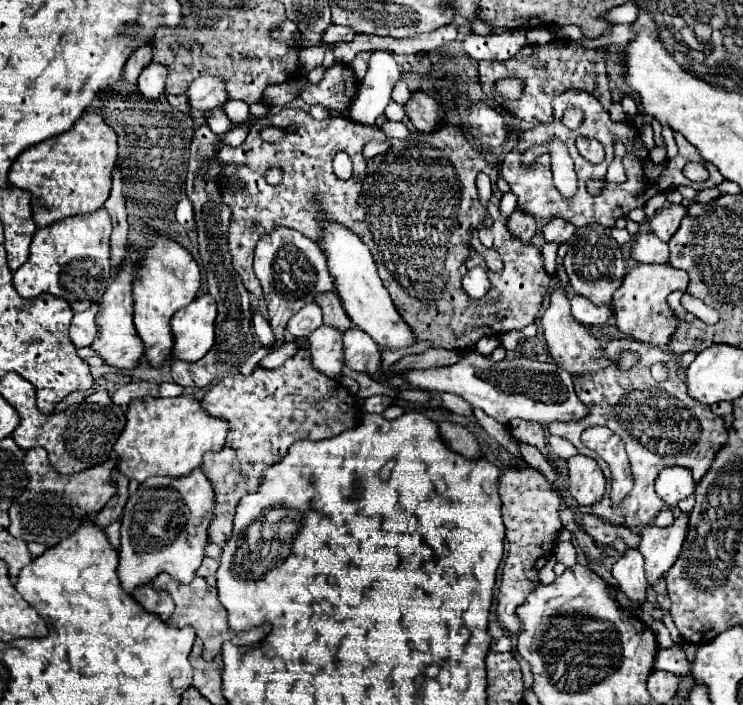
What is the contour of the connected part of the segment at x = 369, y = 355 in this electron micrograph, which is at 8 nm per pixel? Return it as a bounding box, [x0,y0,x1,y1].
[345,328,381,374]

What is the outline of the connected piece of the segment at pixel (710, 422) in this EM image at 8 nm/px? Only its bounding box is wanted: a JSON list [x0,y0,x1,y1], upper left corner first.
[549,338,727,530]

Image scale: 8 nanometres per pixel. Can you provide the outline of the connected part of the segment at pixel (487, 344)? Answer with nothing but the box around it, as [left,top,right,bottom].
[475,336,499,356]

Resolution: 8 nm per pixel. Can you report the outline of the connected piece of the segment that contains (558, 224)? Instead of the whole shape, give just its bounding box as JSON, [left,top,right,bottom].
[541,218,575,244]

